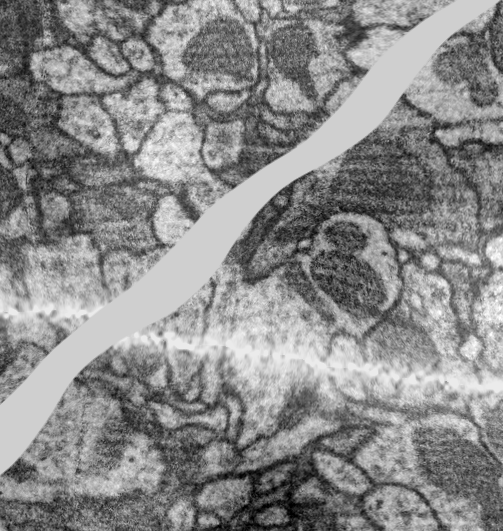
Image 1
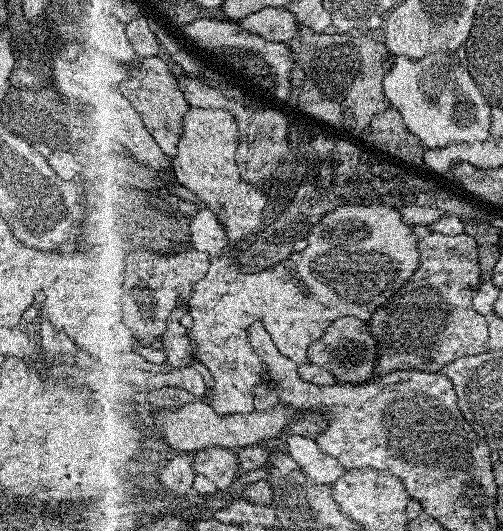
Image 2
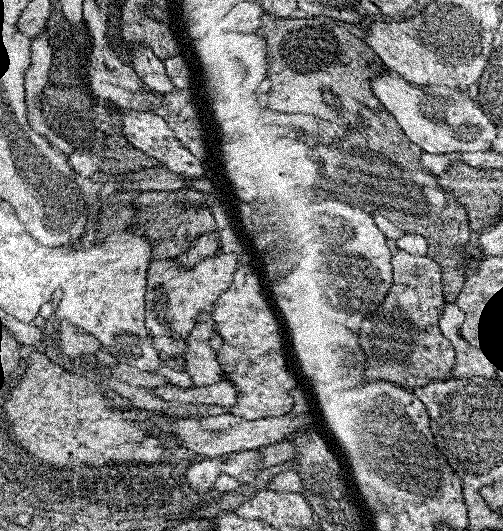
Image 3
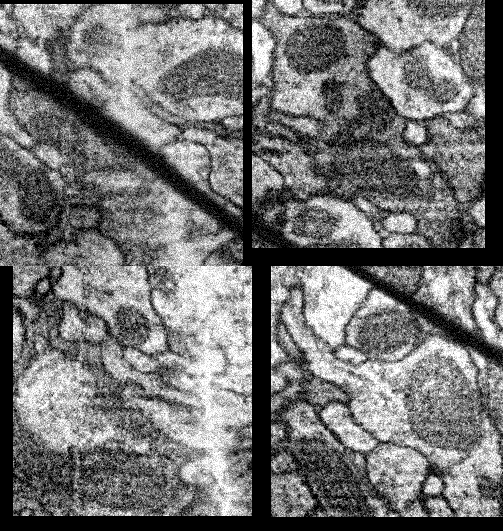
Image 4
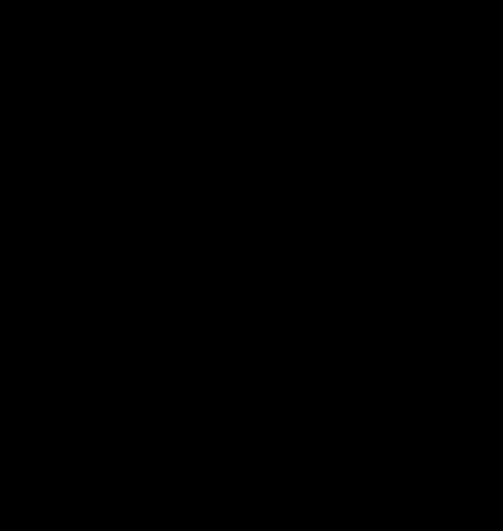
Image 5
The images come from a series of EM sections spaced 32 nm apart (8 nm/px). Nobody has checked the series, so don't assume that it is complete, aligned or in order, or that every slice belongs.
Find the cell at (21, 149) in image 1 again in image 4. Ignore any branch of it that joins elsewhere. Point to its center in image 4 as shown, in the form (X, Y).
(49, 155)

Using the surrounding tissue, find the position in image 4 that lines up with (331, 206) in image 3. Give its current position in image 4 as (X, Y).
(315, 204)

